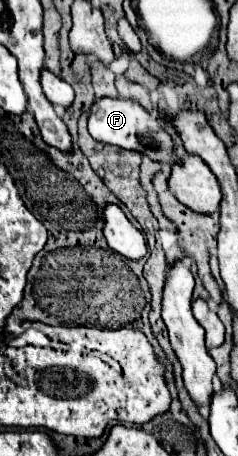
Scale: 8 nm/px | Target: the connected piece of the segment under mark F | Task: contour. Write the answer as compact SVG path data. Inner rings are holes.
M100 98L92 104L92 108L88 110L88 130L92 134L94 140L98 142L106 142L106 144L116 144L120 148L130 148L130 150L140 150L146 152L152 160L158 162L166 162L168 158L172 162L176 162L174 156L174 144L170 140L170 136L158 126L156 118L146 112L138 102L134 100L120 100L120 98ZM148 148L152 150L146 150Z

